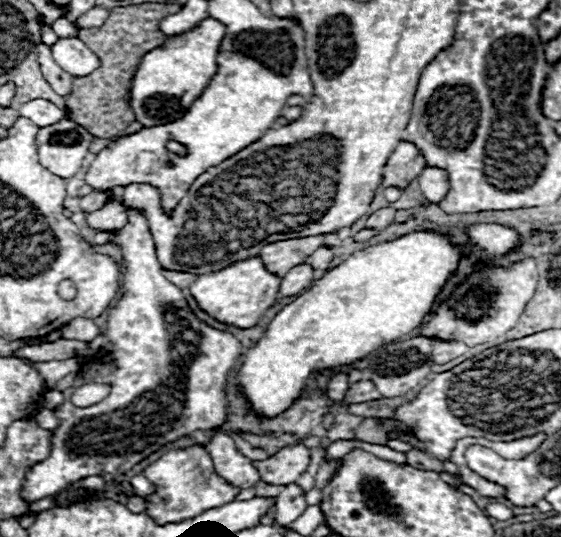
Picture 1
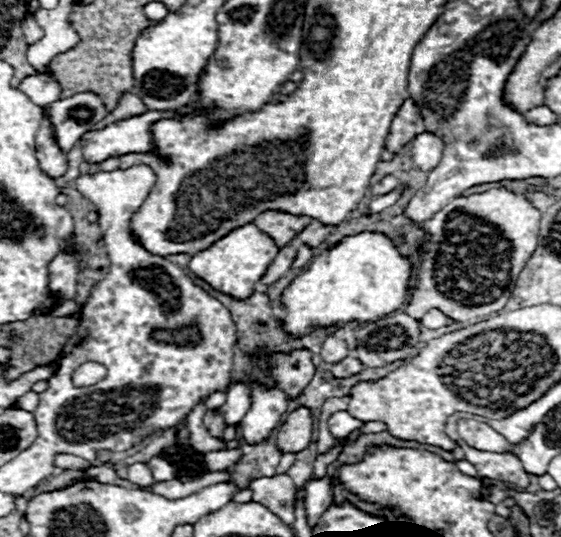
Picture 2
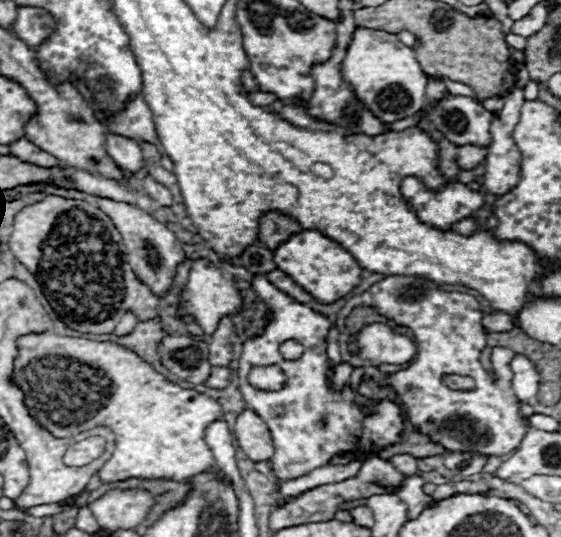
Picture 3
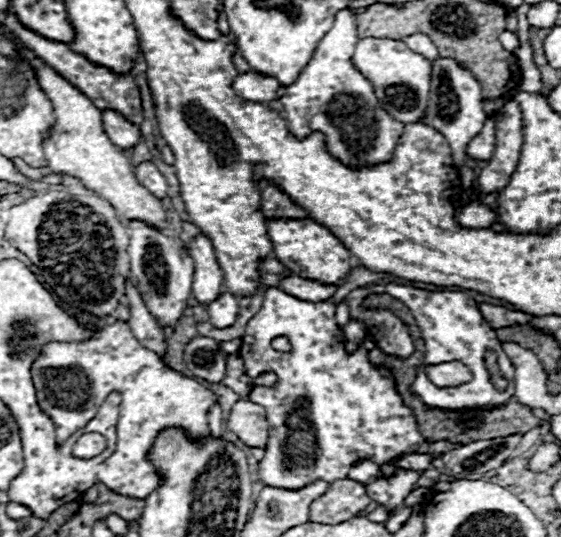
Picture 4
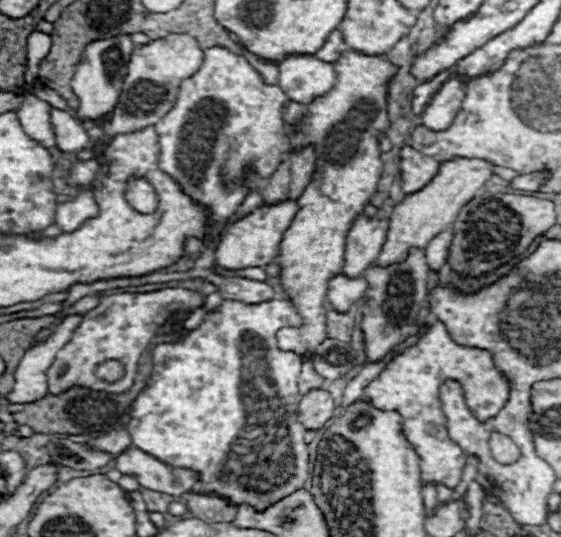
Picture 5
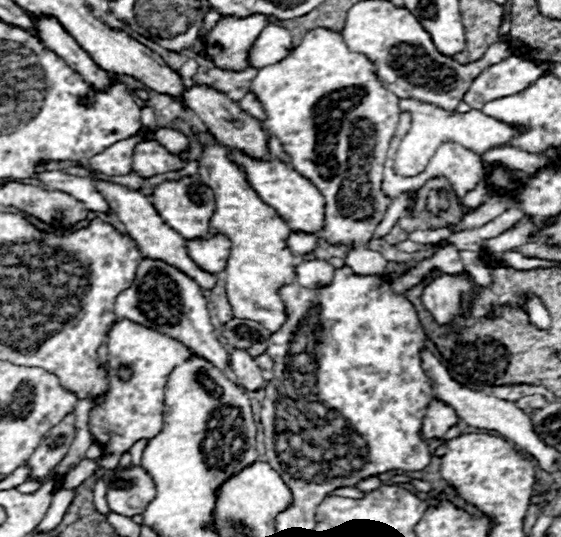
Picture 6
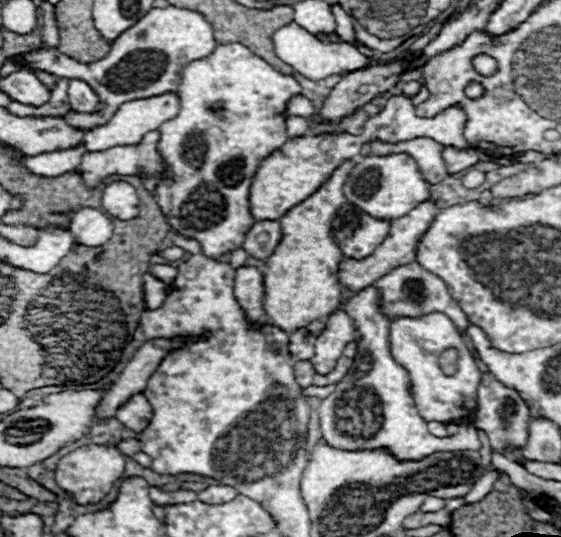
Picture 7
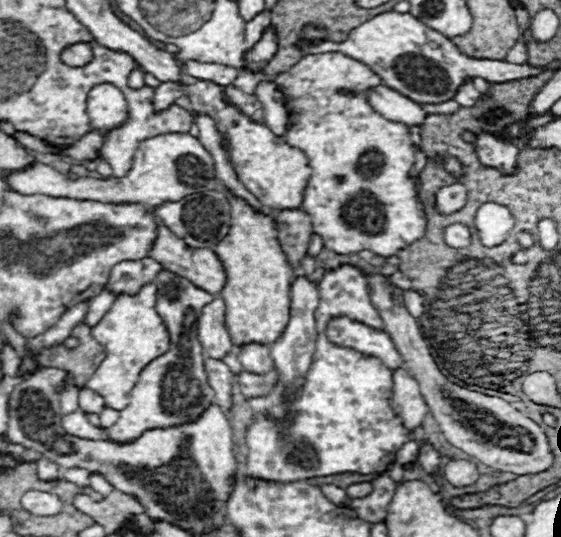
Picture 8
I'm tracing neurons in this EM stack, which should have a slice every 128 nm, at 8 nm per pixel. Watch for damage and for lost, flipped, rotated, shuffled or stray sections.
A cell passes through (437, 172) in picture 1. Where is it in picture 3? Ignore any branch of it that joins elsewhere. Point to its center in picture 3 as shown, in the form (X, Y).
(125, 152)

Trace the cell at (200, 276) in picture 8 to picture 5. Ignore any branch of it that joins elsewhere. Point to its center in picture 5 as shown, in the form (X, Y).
(424, 215)

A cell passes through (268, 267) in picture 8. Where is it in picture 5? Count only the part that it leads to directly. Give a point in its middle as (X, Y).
(344, 125)

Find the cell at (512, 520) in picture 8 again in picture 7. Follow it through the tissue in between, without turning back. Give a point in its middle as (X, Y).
(27, 530)

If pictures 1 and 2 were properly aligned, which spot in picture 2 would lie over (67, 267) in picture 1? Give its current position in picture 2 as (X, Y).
(62, 250)

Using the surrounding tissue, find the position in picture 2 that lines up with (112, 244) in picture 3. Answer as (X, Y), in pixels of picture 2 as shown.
(443, 223)

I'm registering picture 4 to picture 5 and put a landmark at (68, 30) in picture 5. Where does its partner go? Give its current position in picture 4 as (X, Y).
(492, 30)

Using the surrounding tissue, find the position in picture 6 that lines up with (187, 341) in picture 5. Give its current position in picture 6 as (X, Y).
(374, 310)

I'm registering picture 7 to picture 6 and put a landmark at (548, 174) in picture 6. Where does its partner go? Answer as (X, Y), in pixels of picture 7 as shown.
(17, 188)

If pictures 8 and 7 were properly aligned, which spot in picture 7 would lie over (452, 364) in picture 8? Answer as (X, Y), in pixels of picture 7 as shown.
(96, 354)

